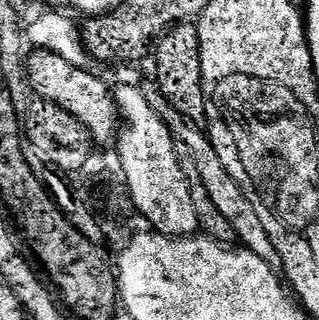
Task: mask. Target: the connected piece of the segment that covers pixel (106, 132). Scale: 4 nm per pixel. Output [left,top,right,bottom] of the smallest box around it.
[26,49,120,147]

